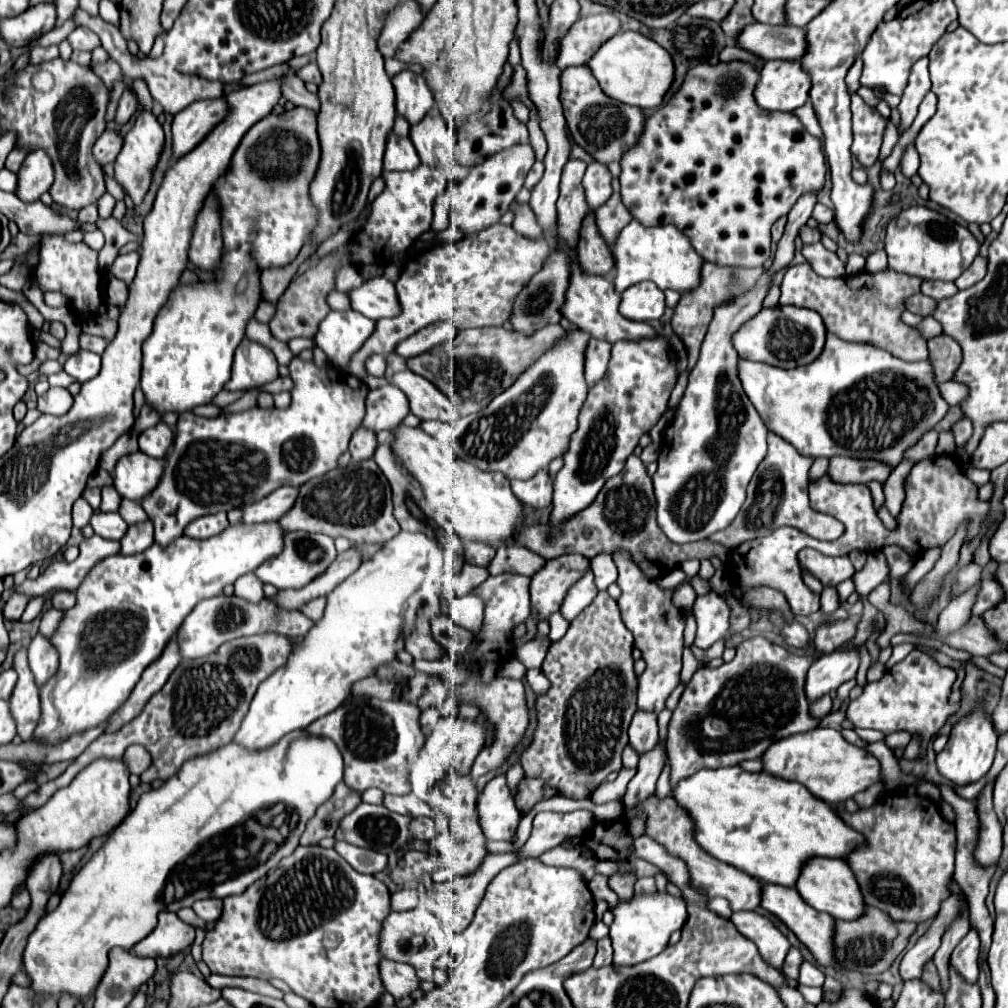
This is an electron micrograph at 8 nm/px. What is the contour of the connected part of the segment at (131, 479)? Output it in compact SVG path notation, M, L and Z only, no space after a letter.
M132 452L118 460L114 470L114 488L122 498L136 500L144 498L148 490L154 490L160 474L164 470L164 460L148 458L144 452Z

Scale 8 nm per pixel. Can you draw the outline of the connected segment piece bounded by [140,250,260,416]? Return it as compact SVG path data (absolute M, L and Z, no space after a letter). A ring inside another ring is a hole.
M236 250L236 254L228 254L222 258L222 278L218 282L214 284L200 282L192 286L182 284L182 288L176 290L176 294L172 294L172 302L168 302L168 306L160 310L154 322L154 330L142 346L144 358L142 358L140 388L144 392L146 404L154 412L158 412L160 416L164 416L166 412L176 412L176 414L190 412L196 406L210 404L216 398L216 394L224 388L224 384L230 380L230 374L232 374L234 350L244 338L246 322L254 316L254 310L260 300L258 276L260 276L260 270L248 258L248 254L244 254L244 250ZM242 276L246 276L248 286L244 292L236 292L236 284L240 282Z

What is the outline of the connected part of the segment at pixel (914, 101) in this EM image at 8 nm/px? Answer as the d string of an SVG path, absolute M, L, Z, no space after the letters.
M920 58L910 72L910 80L908 86L902 94L902 102L898 104L900 116L902 116L902 126L908 128L912 124L912 120L918 114L918 106L924 100L924 96L930 92L930 74L928 74L928 58Z

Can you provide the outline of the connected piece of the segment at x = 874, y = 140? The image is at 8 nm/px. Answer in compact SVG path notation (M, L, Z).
M852 94L852 154L862 166L872 166L876 162L886 124L888 118L882 118L876 108L868 106L858 94Z

